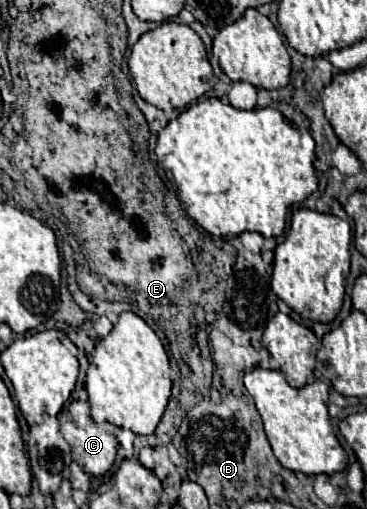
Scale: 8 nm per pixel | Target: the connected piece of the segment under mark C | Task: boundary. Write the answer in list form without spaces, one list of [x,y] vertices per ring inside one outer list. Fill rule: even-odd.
[[[83,401],[69,403],[69,413],[67,413],[65,423],[61,425],[61,435],[71,445],[73,459],[83,467],[85,473],[89,473],[93,477],[101,477],[101,475],[109,473],[109,469],[115,463],[115,455],[117,455],[115,427],[111,423],[95,423],[89,415],[89,403],[83,403]]]

